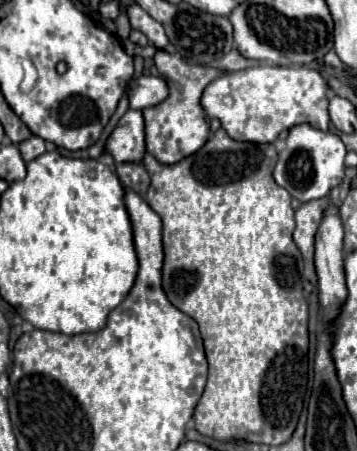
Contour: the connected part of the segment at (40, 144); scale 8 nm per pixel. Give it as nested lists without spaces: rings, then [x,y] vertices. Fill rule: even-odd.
[[[31,136],[31,138],[27,138],[25,142],[19,144],[19,150],[21,150],[23,160],[31,162],[31,160],[35,160],[37,156],[41,156],[45,152],[45,140],[39,138],[39,136]]]

